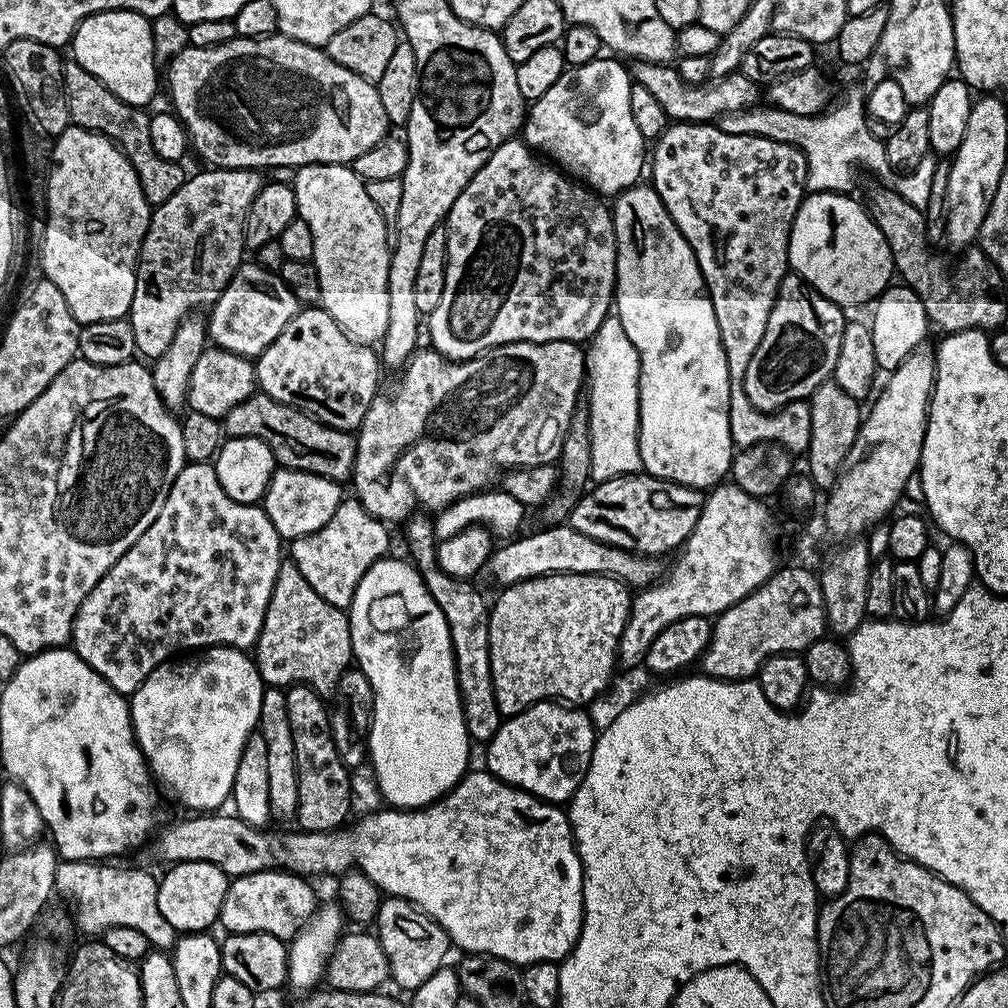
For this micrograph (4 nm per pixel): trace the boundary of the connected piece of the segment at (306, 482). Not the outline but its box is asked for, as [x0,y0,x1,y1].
[262,466,342,542]

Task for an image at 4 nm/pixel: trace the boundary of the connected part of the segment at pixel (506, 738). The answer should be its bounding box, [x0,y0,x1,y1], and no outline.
[486,700,597,802]

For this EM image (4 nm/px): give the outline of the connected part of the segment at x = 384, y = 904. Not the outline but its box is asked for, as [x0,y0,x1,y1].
[374,896,450,994]

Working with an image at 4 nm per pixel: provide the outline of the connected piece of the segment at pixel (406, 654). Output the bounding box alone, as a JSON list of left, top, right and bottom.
[347,558,469,810]

